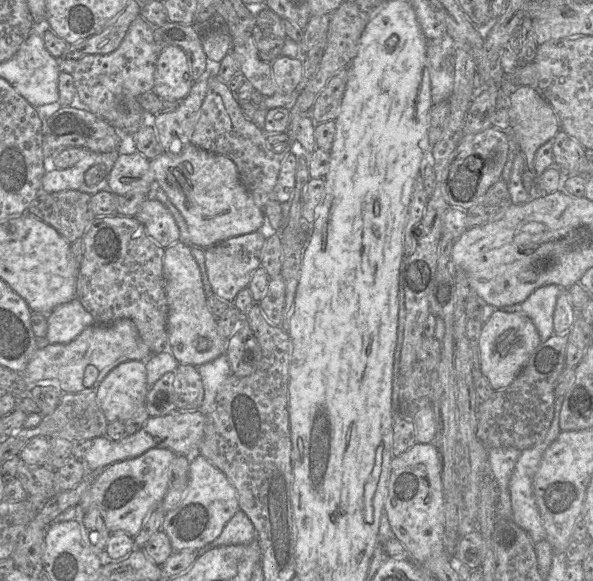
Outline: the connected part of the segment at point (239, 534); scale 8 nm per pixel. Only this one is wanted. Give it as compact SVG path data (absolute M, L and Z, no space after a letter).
M240 511L226 523L221 534L211 543L198 550L198 556L217 546L249 544L257 540L256 529L248 516Z

